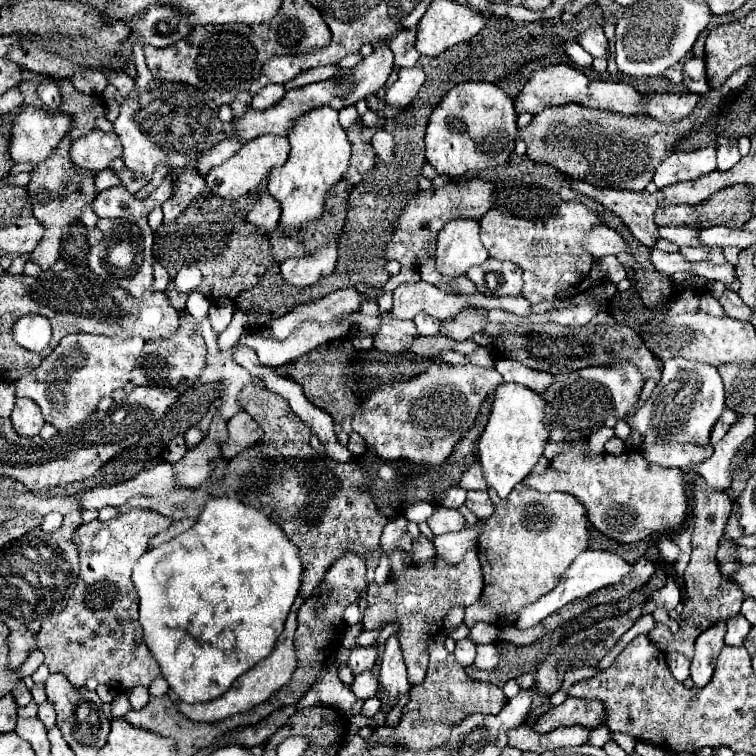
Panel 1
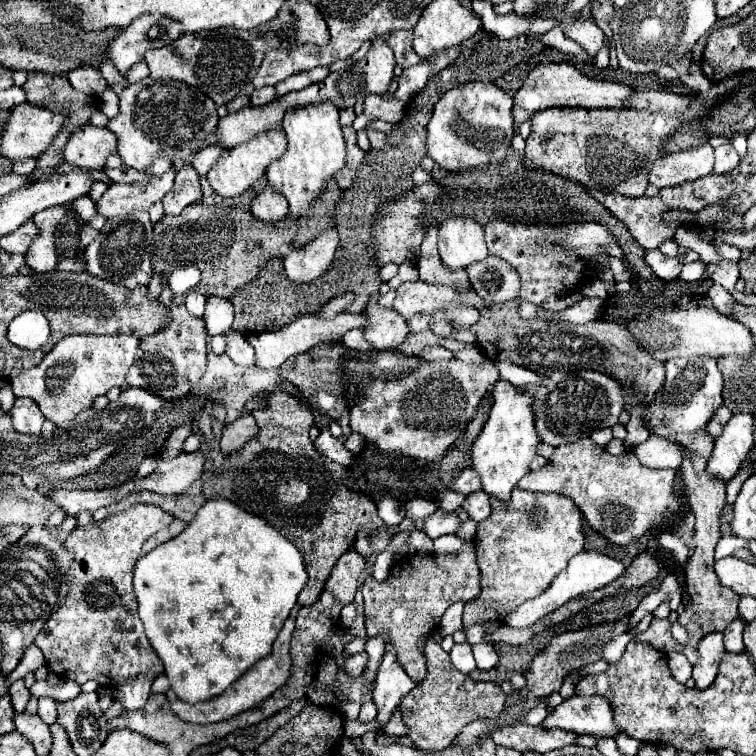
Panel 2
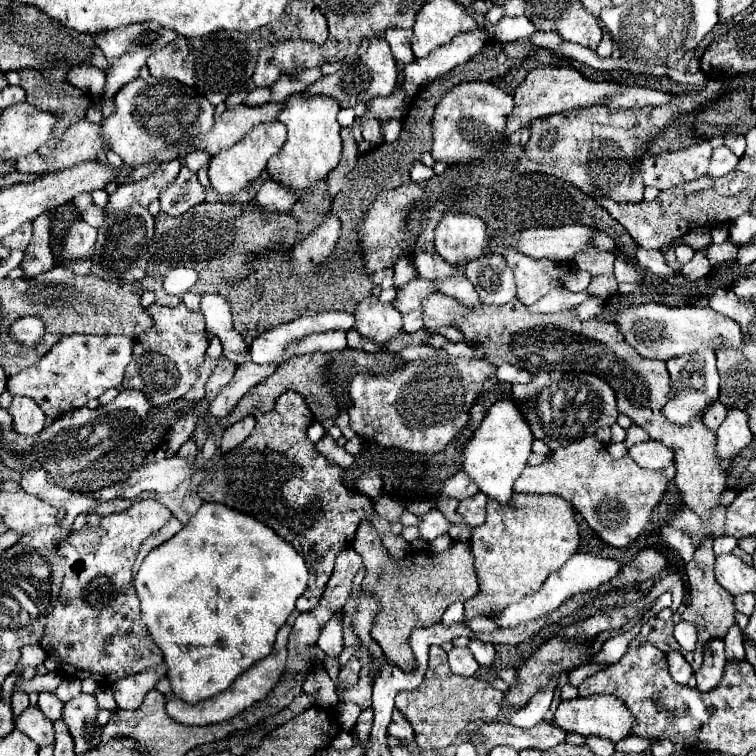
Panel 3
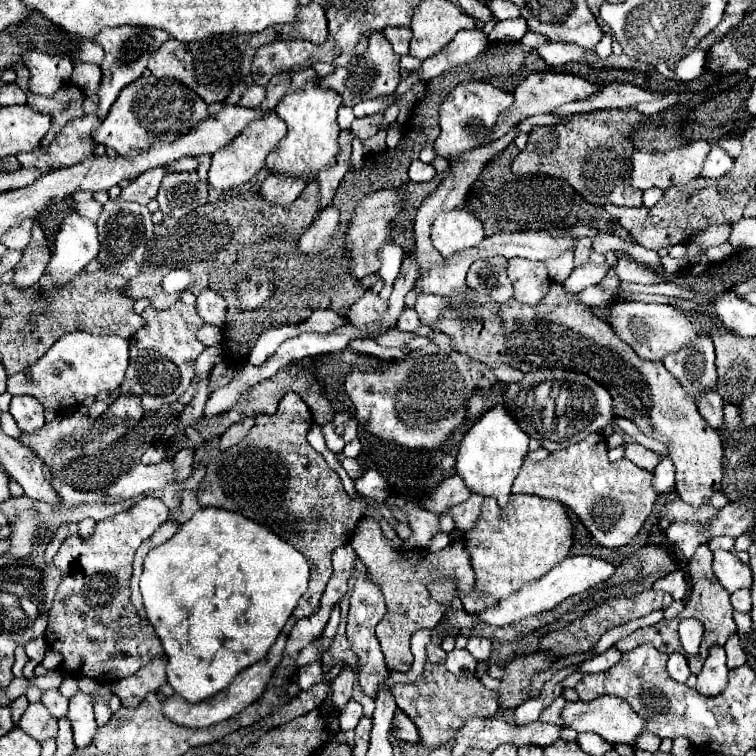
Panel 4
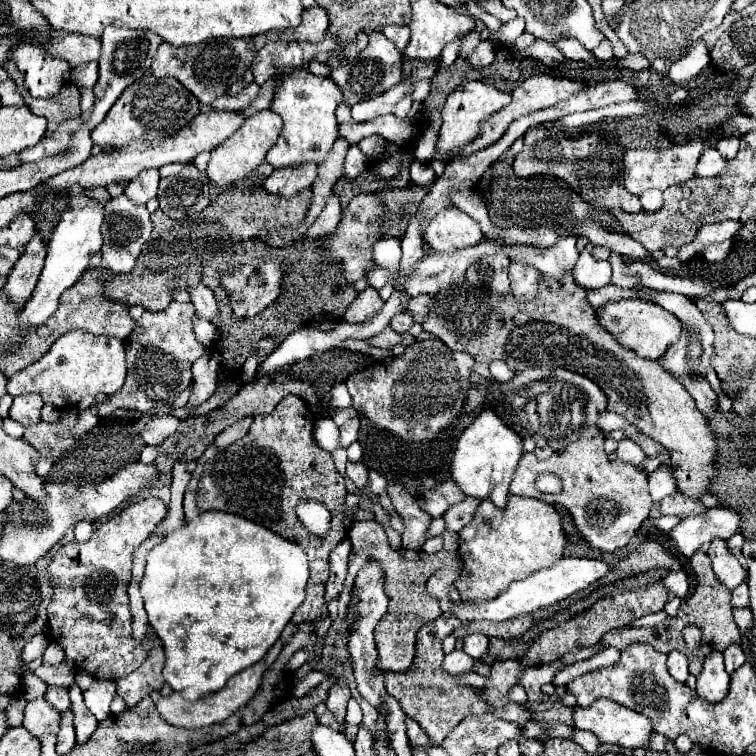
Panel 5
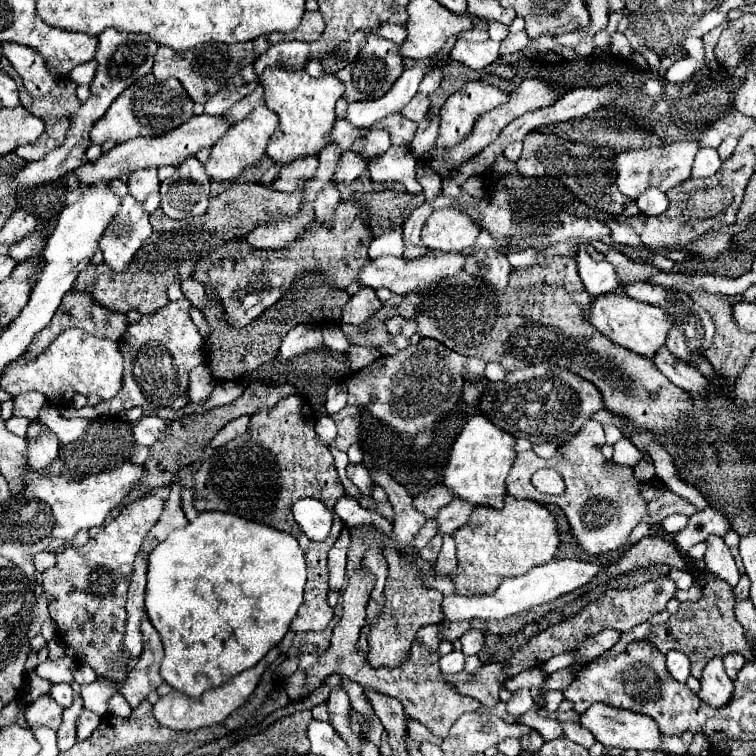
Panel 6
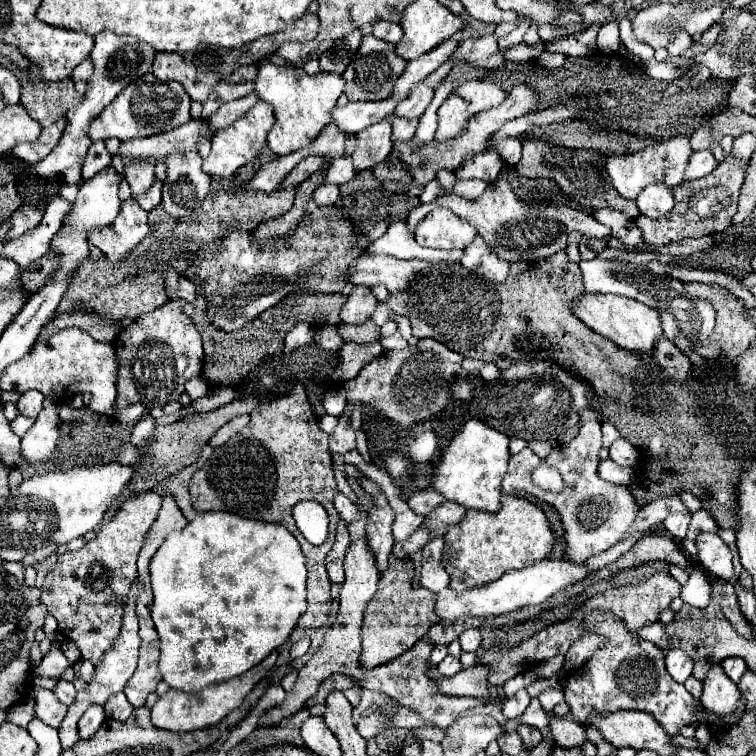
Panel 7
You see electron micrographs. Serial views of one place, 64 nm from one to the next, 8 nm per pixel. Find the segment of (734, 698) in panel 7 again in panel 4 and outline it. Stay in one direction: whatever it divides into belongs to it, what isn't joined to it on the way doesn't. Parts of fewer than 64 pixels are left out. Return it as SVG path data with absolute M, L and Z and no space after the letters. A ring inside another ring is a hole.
M712 648L702 672L698 674L696 690L704 696L718 696L724 692L728 684L728 668L726 668L726 654L722 648Z

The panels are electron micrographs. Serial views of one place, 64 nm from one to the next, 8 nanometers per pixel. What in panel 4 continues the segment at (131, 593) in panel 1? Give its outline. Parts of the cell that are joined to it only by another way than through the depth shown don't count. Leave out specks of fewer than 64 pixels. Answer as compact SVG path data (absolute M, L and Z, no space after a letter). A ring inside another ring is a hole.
M148 496L126 512L100 520L90 538L82 540L80 536L70 536L62 542L54 556L54 566L62 572L62 580L52 608L48 610L48 628L44 634L50 648L64 656L62 670L110 684L132 676L154 656L164 654L154 628L142 624L130 604L128 582L134 552L160 524L168 520L168 516L170 510L166 504Z

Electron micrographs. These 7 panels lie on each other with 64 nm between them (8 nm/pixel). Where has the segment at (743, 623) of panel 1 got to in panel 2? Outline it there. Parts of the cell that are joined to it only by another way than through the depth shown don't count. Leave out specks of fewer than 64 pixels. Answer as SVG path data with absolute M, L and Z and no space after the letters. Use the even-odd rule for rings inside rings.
M736 618L736 620L724 630L724 646L726 646L728 652L744 652L742 632L744 632L744 624L742 624L740 618Z

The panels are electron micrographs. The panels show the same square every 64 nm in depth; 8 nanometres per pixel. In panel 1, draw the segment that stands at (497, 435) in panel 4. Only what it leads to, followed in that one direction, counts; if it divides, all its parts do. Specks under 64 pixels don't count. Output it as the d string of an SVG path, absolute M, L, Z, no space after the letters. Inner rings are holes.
M500 384L494 394L490 420L478 440L478 462L488 488L494 488L500 498L506 498L510 490L530 474L542 456L546 440L548 430L544 426L542 396L520 384Z

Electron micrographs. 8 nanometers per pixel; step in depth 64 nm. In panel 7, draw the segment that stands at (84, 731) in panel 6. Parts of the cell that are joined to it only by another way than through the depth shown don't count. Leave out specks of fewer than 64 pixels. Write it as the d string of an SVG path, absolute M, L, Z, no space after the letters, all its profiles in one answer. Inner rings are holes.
M90 706L90 708L84 712L84 716L80 718L80 722L78 722L80 738L84 738L84 740L92 738L92 736L98 732L98 728L102 726L104 718L106 718L106 716L104 716L104 708L102 708L102 706Z

